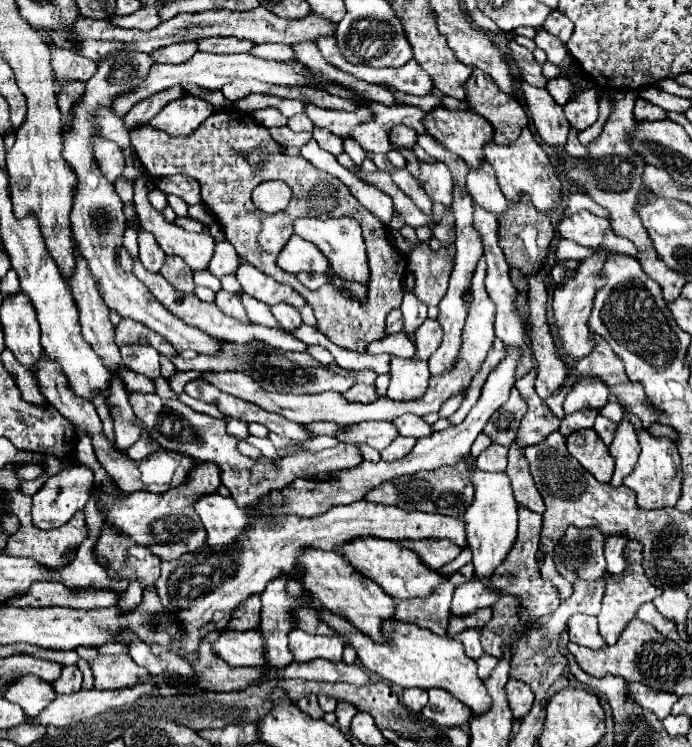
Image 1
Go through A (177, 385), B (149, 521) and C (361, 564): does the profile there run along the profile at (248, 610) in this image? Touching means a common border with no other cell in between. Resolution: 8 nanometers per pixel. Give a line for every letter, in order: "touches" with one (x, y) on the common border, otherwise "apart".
A: apart
B: apart
C: apart

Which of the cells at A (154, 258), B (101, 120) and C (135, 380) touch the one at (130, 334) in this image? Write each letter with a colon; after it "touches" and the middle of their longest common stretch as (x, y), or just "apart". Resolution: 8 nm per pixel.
A: apart
B: touches (153, 331)
C: apart

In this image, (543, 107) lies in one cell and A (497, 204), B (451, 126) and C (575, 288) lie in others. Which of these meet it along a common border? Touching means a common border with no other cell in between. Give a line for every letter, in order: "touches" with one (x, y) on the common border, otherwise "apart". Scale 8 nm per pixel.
A: apart
B: apart
C: apart

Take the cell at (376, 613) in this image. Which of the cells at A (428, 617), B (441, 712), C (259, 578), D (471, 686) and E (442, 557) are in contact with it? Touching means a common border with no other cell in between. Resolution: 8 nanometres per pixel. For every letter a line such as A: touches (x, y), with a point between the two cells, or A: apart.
A: touches (394, 609)
B: apart
C: touches (314, 548)
D: touches (356, 627)
E: apart

